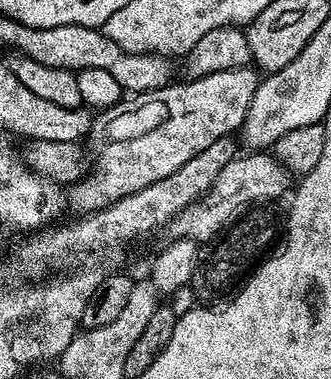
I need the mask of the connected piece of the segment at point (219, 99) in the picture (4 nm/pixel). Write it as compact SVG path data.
M245 66L226 69L183 83L169 84L152 92L141 92L123 99L120 107L113 113L115 116L106 125L95 123L91 127L88 133L88 152L92 157L92 167L81 179L69 185L72 211L78 212L76 214L98 212L126 195L136 194L176 172L212 142L237 131L255 96L255 90L258 89L260 76L253 67Z

